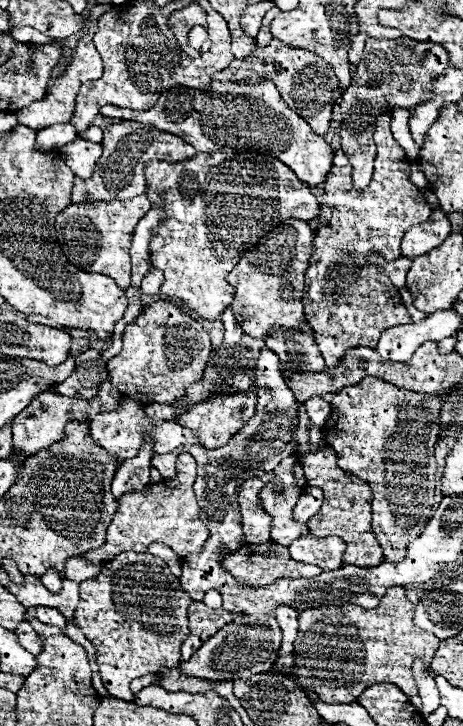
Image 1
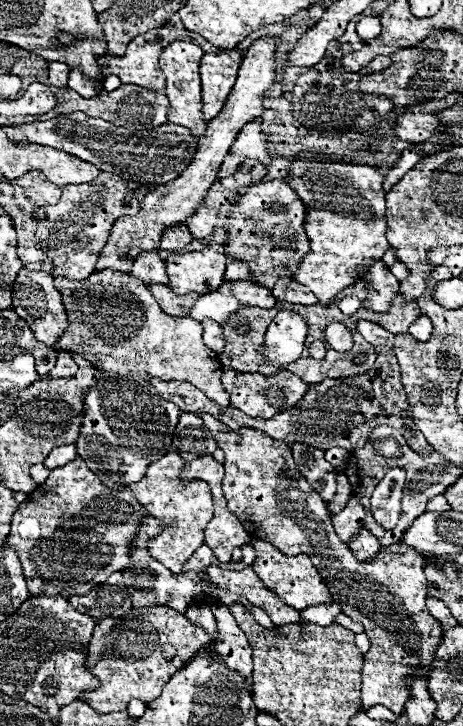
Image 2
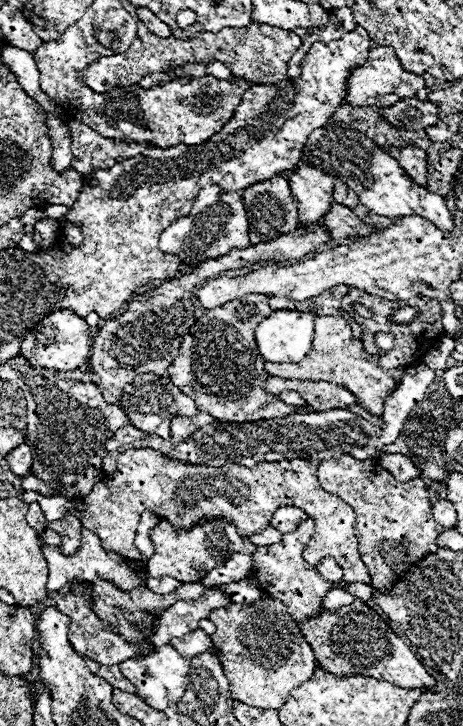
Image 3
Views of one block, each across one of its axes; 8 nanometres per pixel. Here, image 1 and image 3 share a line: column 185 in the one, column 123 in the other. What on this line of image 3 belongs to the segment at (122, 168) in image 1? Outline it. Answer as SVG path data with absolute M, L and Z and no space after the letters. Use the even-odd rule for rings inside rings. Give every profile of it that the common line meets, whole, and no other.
M66 116L66 124L72 134L70 150L74 154L70 168L80 172L82 176L88 176L102 168L110 168L118 164L118 160L126 160L126 156L136 156L138 152L152 148L150 142L132 144L132 142L104 138L92 128L88 128L86 124L82 124L80 120L68 116Z

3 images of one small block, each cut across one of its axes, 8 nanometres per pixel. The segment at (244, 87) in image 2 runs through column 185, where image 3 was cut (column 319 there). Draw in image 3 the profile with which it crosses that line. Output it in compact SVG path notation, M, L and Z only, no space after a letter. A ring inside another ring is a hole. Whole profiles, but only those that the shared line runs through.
M302 164L292 176L288 176L288 182L294 198L298 200L300 226L306 228L318 224L334 204L332 176L326 176L310 164Z

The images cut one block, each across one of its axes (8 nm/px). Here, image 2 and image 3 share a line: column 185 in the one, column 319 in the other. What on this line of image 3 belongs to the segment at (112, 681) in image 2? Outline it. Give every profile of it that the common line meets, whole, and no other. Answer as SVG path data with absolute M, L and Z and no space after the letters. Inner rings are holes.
M362 600L338 610L324 610L318 618L304 618L300 622L300 632L312 646L316 664L334 676L372 676L410 690L428 690L436 686L436 680L426 672L410 646Z

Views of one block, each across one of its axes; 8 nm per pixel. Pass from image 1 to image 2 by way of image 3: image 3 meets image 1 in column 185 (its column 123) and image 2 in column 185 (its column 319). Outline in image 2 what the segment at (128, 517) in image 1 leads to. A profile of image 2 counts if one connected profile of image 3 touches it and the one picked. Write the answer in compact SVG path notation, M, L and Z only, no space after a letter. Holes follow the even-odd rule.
M168 452L164 458L152 462L146 468L146 474L140 482L130 484L130 488L136 492L138 500L148 508L150 516L158 518L166 526L176 520L176 526L168 526L162 534L158 534L148 544L150 554L172 572L182 572L188 558L204 544L204 528L212 520L210 484L206 484L202 480L190 480L190 482L180 480L180 472L182 472L184 464L186 464L186 460L180 458L178 452Z

